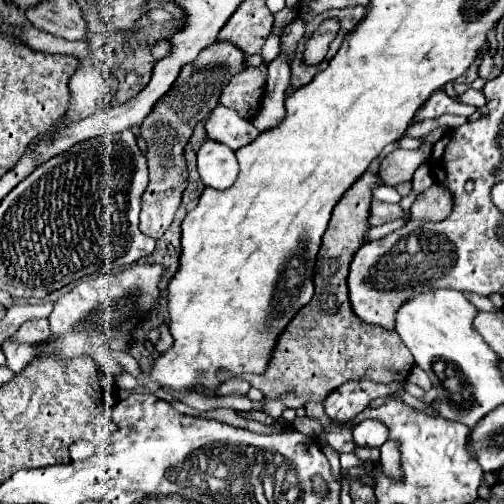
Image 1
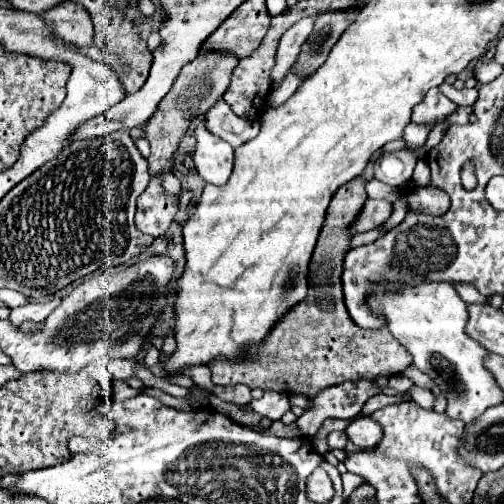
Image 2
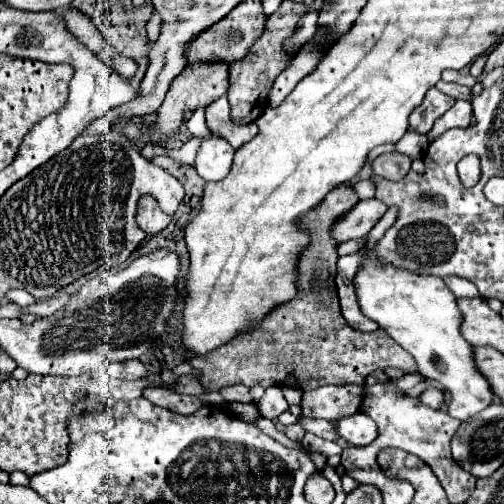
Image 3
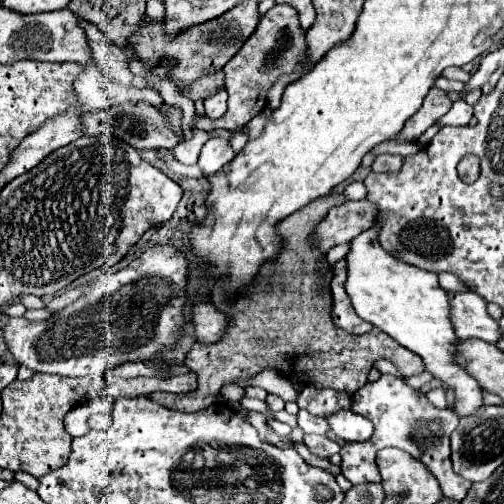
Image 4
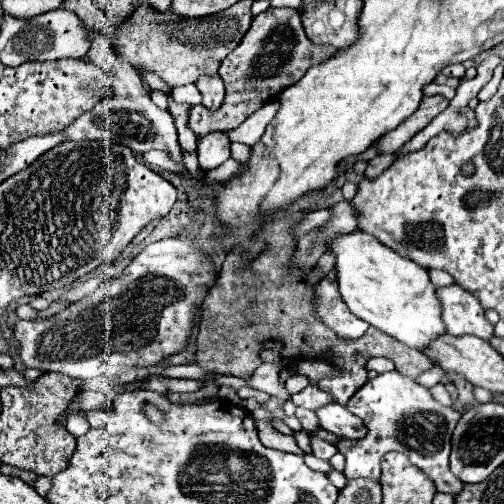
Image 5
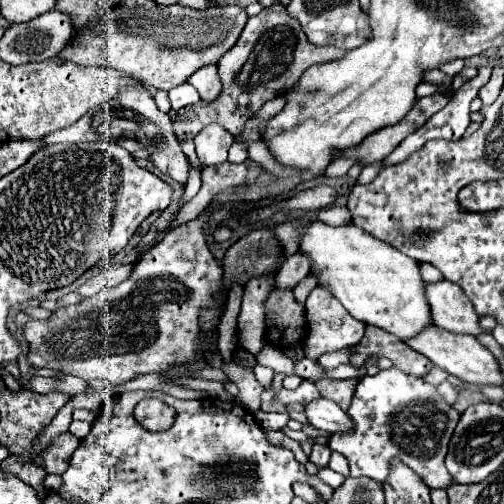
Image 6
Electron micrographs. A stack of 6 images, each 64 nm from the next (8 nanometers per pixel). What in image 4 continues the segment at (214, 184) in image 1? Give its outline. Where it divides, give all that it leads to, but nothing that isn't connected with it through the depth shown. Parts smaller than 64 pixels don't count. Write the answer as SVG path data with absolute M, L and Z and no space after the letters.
M210 138L202 146L198 166L202 174L208 178L208 176L218 174L232 158L234 158L234 150L226 138Z

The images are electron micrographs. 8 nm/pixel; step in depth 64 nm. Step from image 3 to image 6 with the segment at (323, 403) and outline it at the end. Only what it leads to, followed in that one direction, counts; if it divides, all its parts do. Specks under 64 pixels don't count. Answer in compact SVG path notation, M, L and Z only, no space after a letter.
M308 380L302 382L302 386L296 388L296 390L286 390L286 388L282 388L280 394L278 394L278 400L284 402L284 404L310 404L312 400L318 400L318 398L322 398L320 392L318 392L316 386L314 386L312 382L308 382Z

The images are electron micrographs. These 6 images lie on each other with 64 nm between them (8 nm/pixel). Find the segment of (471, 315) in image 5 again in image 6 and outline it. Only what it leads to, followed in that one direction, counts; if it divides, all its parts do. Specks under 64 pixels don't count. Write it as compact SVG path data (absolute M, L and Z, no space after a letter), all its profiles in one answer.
M438 282L426 286L426 298L432 306L434 324L454 332L454 334L484 334L480 328L480 316L474 310L474 304L454 282Z

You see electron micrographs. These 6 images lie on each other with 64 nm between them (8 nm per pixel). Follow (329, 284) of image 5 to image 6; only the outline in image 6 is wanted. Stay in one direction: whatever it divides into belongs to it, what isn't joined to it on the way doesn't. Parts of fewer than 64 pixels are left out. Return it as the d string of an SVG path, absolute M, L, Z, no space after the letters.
M316 286L310 292L310 296L306 300L306 314L308 314L308 322L310 322L310 332L304 342L304 354L310 360L318 360L328 350L342 350L342 348L350 348L354 344L358 344L366 330L366 324L356 320L354 316L350 316L350 312L344 310L344 306L332 296L332 292L328 292L328 288L322 288L322 286Z

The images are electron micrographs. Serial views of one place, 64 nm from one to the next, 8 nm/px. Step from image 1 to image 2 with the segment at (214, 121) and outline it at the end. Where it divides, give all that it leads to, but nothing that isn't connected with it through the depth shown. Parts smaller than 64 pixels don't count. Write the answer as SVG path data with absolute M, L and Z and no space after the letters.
M218 100L206 114L206 128L214 136L226 140L232 148L242 146L244 142L252 140L258 134L258 124L248 122L232 112L232 108L224 102Z

